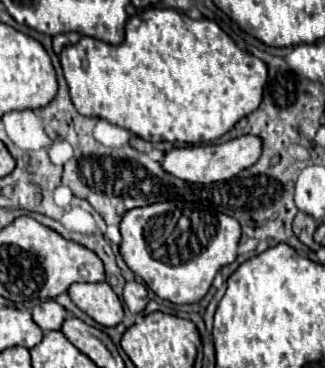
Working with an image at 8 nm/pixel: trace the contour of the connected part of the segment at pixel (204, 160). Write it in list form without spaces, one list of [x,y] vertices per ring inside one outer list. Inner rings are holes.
[[[240,136],[234,140],[228,140],[224,144],[202,144],[172,148],[162,158],[162,168],[186,182],[196,184],[212,184],[218,180],[228,180],[236,176],[240,170],[252,166],[262,154],[262,142],[254,136]]]

